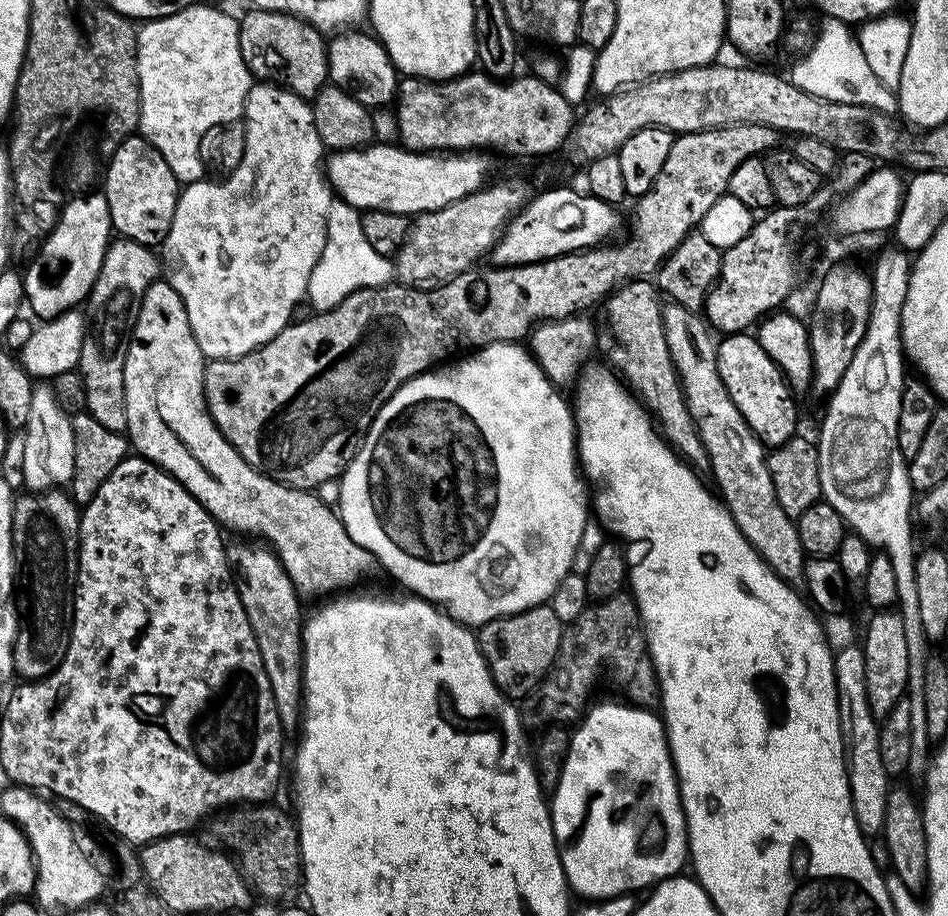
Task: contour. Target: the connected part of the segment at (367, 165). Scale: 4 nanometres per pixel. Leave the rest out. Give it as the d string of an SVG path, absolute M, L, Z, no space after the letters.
M369 143L362 148L333 151L326 160L326 175L333 193L357 210L386 210L415 218L421 212L438 211L458 199L485 187L488 176L487 155L479 151L459 154L410 152L396 144Z

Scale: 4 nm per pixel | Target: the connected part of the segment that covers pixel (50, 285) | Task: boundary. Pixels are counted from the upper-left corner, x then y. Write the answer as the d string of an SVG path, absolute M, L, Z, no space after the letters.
M103 194L80 196L77 200L69 199L65 203L60 210L59 222L44 243L35 249L28 269L22 272L24 299L27 307L32 307L33 314L40 316L36 318L41 321L52 320L87 301L113 232L110 210Z

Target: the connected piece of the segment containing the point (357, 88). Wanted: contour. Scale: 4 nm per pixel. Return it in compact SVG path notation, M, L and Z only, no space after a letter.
M341 31L327 41L328 78L335 87L346 90L350 98L362 102L369 110L383 108L396 99L398 69L377 37L360 31Z

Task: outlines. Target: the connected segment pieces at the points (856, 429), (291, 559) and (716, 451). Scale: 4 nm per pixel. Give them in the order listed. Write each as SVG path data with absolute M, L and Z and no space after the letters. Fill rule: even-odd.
M858 346L858 350L854 350L854 358L850 358L849 369L842 376L842 381L839 382L835 391L829 397L827 401L828 408L820 428L820 434L816 437L817 452L819 454L819 484L820 493L823 501L828 503L832 509L843 518L845 525L857 536L863 538L871 549L881 550L883 555L890 558L891 565L894 569L894 578L897 579L897 591L896 595L896 608L903 620L905 627L905 639L907 657L909 659L909 665L907 667L907 686L905 688L906 693L906 707L910 710L910 762L907 763L906 774L908 778L916 780L916 782L923 781L927 775L927 766L930 762L930 748L928 752L928 744L931 745L932 739L928 734L928 723L926 722L926 708L924 708L924 672L928 659L928 653L926 653L926 646L928 646L928 639L922 630L922 618L919 617L919 601L918 601L918 586L917 578L914 575L916 569L916 549L914 550L914 538L912 536L912 520L914 521L914 489L910 482L907 459L898 450L897 440L897 424L898 415L901 409L901 392L904 389L906 383L906 375L904 376L904 364L906 368L906 357L904 355L904 347L901 346L899 350L862 350L862 346Z
M157 278L151 286L146 290L146 294L140 303L140 309L136 315L136 325L132 328L132 334L128 341L128 353L126 354L126 366L124 367L124 393L126 394L126 426L128 431L126 439L130 445L131 451L137 456L143 456L144 459L152 464L159 464L161 470L166 474L170 474L177 482L185 488L187 492L198 501L202 507L207 510L216 520L217 524L225 529L233 528L236 532L249 532L249 537L262 537L263 543L276 553L276 557L282 562L282 566L286 570L286 574L290 578L293 587L301 597L307 596L324 596L320 598L328 598L333 594L343 593L345 590L352 590L356 583L360 580L360 572L368 572L374 568L372 556L363 548L358 546L358 542L354 542L350 538L350 534L346 534L346 526L340 521L337 509L332 508L328 504L323 504L316 497L315 491L307 488L291 488L277 480L271 480L266 474L262 474L258 470L254 470L244 461L238 454L238 450L234 450L234 446L230 446L230 442L226 442L226 438L218 430L218 426L210 418L206 400L204 398L204 366L206 357L202 354L202 350L198 346L198 342L194 342L194 334L190 330L190 322L186 318L186 306L182 302L182 298L178 298L178 290L174 290L174 286L170 286L167 280ZM180 455L184 455L184 460L176 460ZM208 455L208 460L200 460L200 456Z
M671 302L665 303L663 309L666 346L670 348L670 358L684 391L684 401L690 410L690 418L694 418L698 438L702 438L702 446L708 455L708 468L716 479L715 487L722 497L722 503L734 518L738 530L742 530L750 546L754 546L768 567L783 580L799 581L804 575L806 561L800 529L797 521L788 516L778 502L768 469L766 445L756 437L754 430L750 430L746 418L742 418L738 406L734 406L734 398L726 394L722 374L718 374L717 341L712 340L713 333L705 317L693 309Z

